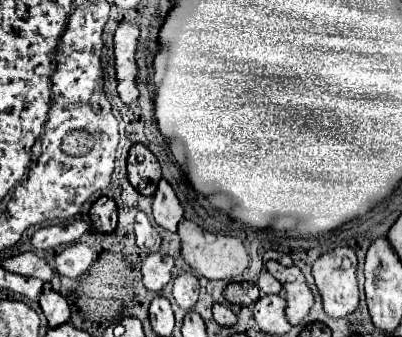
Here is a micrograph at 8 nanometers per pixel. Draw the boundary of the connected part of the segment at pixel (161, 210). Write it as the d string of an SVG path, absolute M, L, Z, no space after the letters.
M165 179L157 183L157 191L153 195L153 217L157 225L167 231L177 231L177 225L183 219L183 207Z

